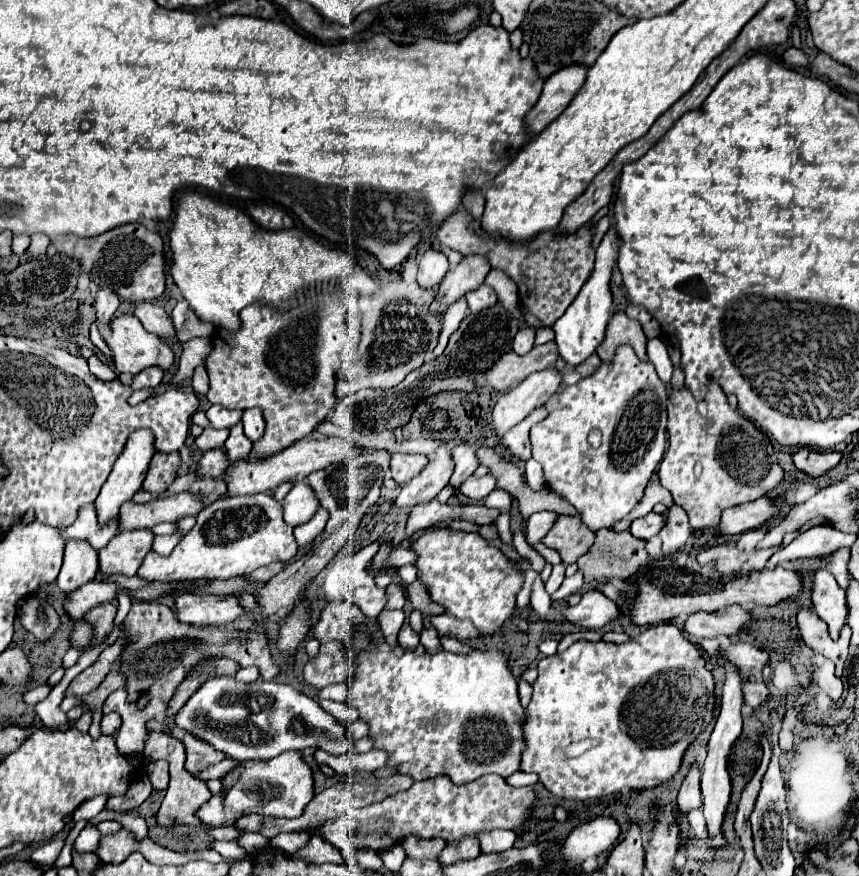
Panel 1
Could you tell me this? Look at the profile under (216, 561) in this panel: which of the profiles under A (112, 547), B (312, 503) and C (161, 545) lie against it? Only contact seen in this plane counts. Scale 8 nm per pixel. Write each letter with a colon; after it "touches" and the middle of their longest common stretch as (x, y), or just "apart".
A: touches (142, 562)
B: touches (284, 517)
C: touches (170, 553)

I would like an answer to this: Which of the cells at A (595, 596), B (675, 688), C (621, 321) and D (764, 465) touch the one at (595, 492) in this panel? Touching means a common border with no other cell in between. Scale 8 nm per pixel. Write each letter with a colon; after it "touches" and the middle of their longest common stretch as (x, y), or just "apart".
A: apart
B: apart
C: touches (628, 346)
D: touches (666, 433)

